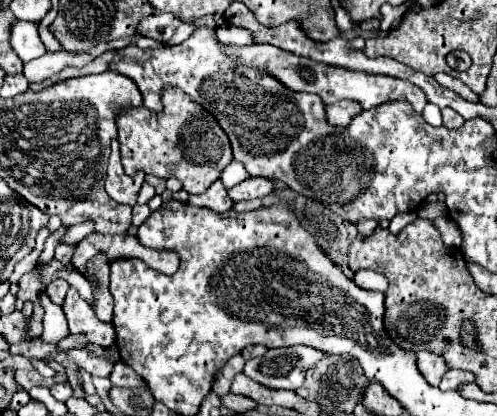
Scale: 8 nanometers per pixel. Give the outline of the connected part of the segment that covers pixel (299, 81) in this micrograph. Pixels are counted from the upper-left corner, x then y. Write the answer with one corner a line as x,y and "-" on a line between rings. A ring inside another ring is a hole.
270,44
232,46
232,50
234,50
232,54
236,54
236,58
240,58
240,62
248,62
248,66
268,66
268,72
274,74
276,78
280,78
280,82
284,82
290,90
320,94
326,104
332,104
334,100
346,100
348,98
348,100
358,100
364,110
370,110
370,108
378,108
384,102
406,100
414,106
416,114
422,114
424,106
428,104
426,94
418,86
414,86
410,82
404,82
400,78
390,78
390,76
380,76
380,74
374,76
374,74
352,72
352,70
344,70
344,68
338,68
338,66
312,62
310,58
296,56
292,52
280,50
280,48
270,46

